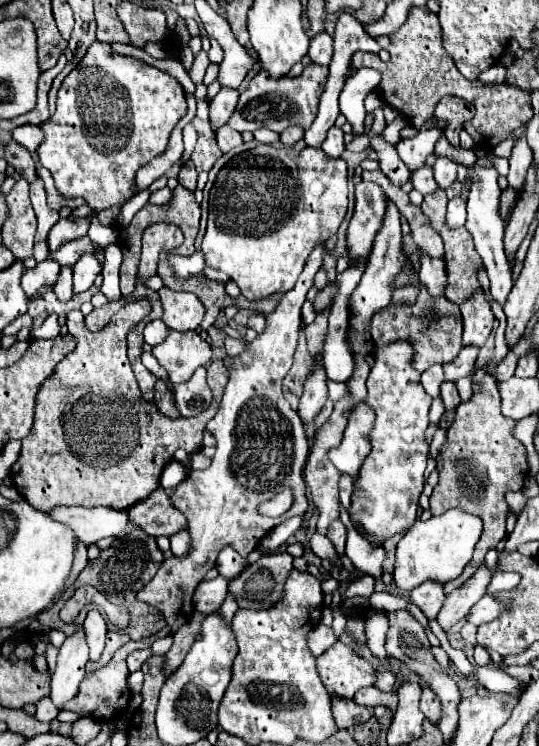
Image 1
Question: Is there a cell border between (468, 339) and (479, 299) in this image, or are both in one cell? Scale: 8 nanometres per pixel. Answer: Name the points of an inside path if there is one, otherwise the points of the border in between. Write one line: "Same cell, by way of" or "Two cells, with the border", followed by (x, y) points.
Same cell, by way of (470, 325), (473, 319)

